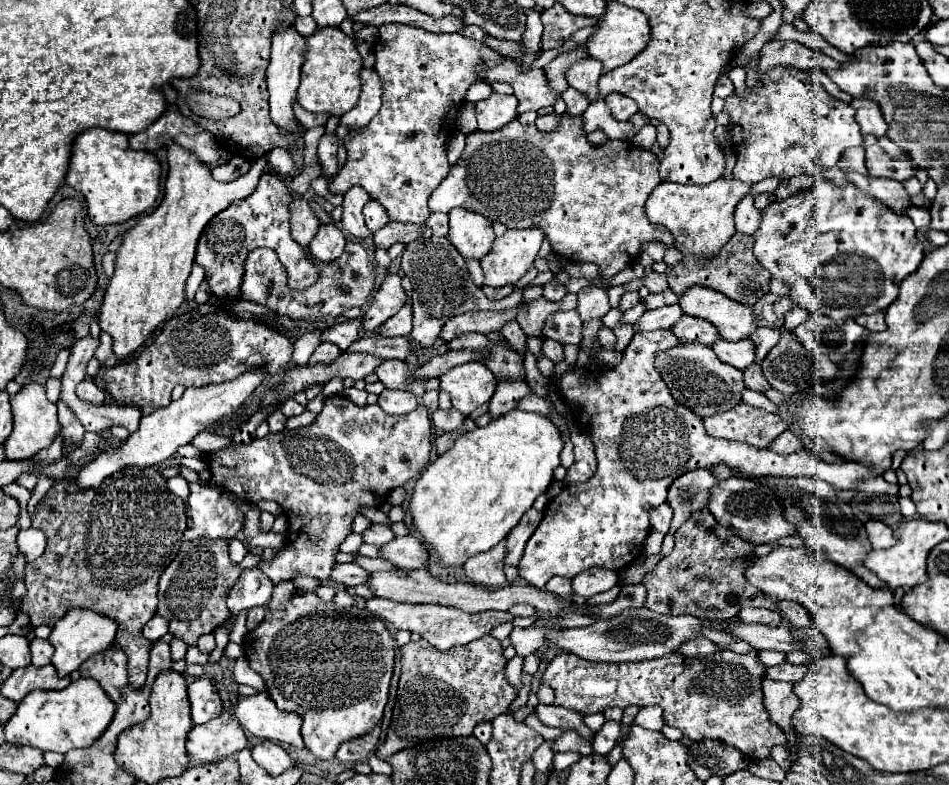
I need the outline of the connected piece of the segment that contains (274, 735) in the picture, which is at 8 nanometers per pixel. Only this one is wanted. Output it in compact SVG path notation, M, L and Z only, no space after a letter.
M267 693L253 697L239 697L237 705L231 707L233 717L259 739L287 743L297 749L305 749L301 737L301 717L297 713L279 711Z

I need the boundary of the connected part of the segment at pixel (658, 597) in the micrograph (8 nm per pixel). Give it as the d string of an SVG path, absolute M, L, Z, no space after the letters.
M707 509L691 513L673 537L673 551L643 577L643 585L647 589L647 609L667 615L693 615L711 621L733 619L743 607L779 611L777 599L765 595L745 579L745 571L755 557L755 545L733 535L727 527L721 527Z

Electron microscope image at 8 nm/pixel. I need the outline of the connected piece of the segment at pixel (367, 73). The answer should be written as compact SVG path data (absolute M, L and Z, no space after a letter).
M363 69L359 75L361 75L359 103L357 103L357 107L353 107L353 111L347 111L341 117L341 125L363 127L377 115L377 111L381 107L381 81L379 81L379 75L375 73L375 69Z

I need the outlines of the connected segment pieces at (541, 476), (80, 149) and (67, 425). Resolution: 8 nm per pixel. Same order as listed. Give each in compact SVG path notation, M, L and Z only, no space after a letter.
M513 409L489 421L485 427L475 427L473 431L459 435L455 445L427 465L415 483L409 505L413 515L413 531L421 535L421 541L431 547L443 567L459 567L471 555L489 551L519 523L523 511L527 511L541 493L547 493L553 481L553 471L559 465L561 449L563 439L551 419L541 413L527 413L521 409Z
M87 129L73 141L65 181L69 187L83 193L87 215L95 225L111 225L143 215L155 207L159 197L159 175L161 165L157 157L149 151L133 151L125 133Z
M61 399L57 401L57 407L59 407L59 423L61 423L61 427L63 427L65 445L75 447L75 443L83 439L85 429L83 429L83 425L79 423L79 419L75 417L75 413L73 413Z

